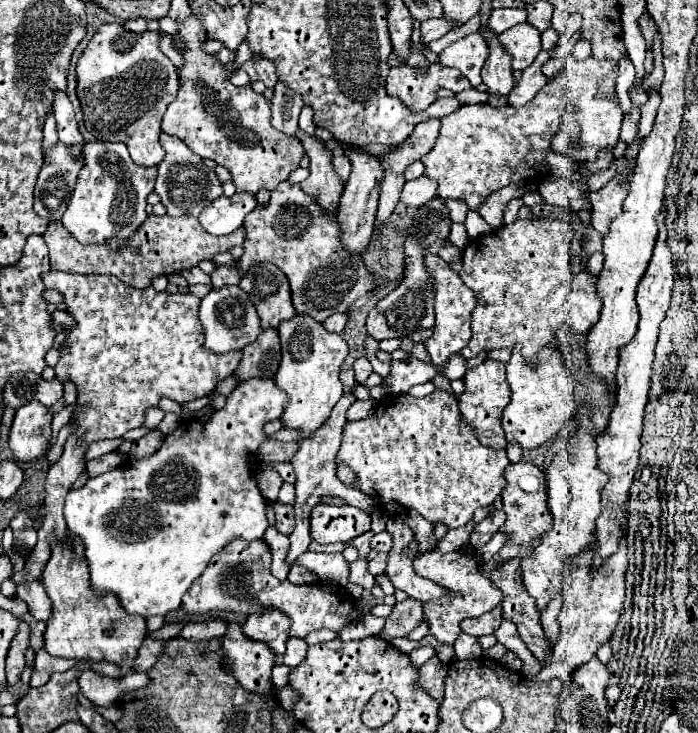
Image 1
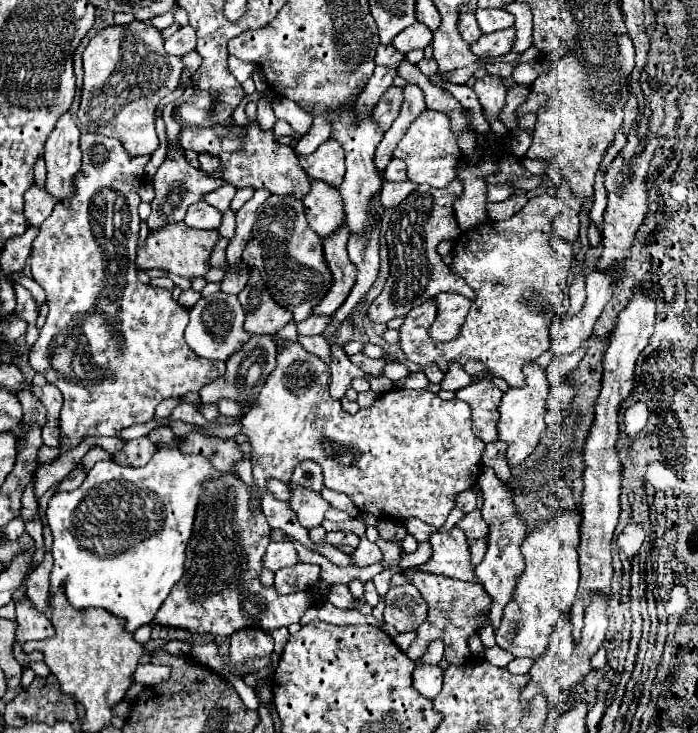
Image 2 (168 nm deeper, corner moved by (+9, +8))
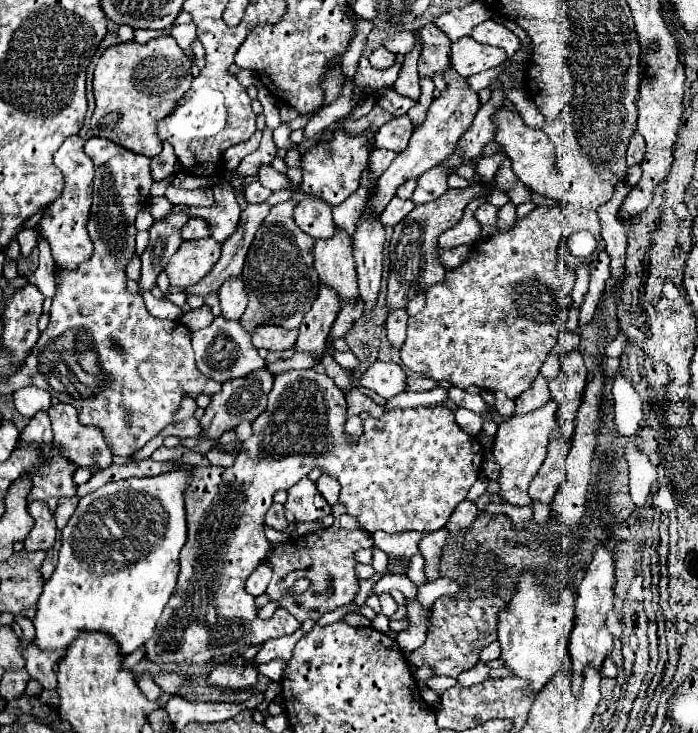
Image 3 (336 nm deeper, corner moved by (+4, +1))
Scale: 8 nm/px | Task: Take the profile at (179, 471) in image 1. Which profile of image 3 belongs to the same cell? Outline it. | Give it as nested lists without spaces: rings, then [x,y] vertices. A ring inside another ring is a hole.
[[[170,471],[158,477],[124,479],[106,483],[98,491],[80,499],[78,509],[62,529],[62,549],[52,577],[44,583],[38,599],[34,623],[34,645],[42,651],[66,649],[80,631],[108,633],[120,647],[120,655],[128,655],[142,647],[154,633],[156,621],[164,605],[174,593],[178,579],[178,555],[186,543],[186,513],[184,489],[188,485],[188,471]]]

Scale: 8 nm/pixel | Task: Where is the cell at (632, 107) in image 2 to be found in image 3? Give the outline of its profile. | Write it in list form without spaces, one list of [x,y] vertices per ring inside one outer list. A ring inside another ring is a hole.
[[[634,133],[634,135],[632,135],[632,139],[630,139],[630,145],[628,145],[628,153],[626,153],[626,165],[628,165],[628,167],[640,165],[642,155],[644,155],[644,143],[642,143],[642,137],[640,137],[638,133]]]

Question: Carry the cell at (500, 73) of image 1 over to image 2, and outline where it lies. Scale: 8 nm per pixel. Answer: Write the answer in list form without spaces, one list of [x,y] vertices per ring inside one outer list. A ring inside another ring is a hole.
[[[487,74],[485,78],[477,80],[475,86],[473,86],[483,110],[491,116],[497,116],[505,104],[505,92],[507,88],[503,86],[501,78],[499,76],[493,76],[493,74]]]

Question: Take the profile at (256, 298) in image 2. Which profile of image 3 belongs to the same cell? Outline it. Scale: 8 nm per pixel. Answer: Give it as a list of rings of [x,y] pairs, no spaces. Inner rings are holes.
[[[260,327],[252,335],[252,343],[256,349],[268,349],[268,351],[284,351],[294,347],[298,337],[296,329],[284,329],[284,327]]]

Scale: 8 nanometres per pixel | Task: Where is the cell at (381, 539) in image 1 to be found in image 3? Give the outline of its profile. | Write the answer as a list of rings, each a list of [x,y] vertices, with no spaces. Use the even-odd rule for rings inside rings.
[[[328,527],[318,529],[316,533],[304,535],[304,537],[290,537],[286,543],[272,545],[266,553],[266,563],[272,569],[272,579],[266,587],[266,595],[278,603],[278,607],[286,609],[290,615],[294,615],[300,623],[306,619],[320,619],[328,611],[336,611],[338,607],[344,607],[354,601],[358,595],[358,575],[356,575],[356,557],[354,553],[358,549],[374,547],[374,539],[370,533],[362,529],[340,529],[340,527]],[[296,579],[310,579],[310,587],[304,593],[292,595],[292,587]],[[332,583],[346,583],[348,587],[332,587]]]

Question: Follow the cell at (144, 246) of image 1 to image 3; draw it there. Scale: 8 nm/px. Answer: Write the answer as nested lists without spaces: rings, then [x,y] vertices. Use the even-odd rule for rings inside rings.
[[[212,237],[200,241],[184,241],[166,265],[170,285],[184,289],[198,283],[198,279],[208,275],[210,267],[214,267],[218,261],[218,247],[220,243],[216,243]]]

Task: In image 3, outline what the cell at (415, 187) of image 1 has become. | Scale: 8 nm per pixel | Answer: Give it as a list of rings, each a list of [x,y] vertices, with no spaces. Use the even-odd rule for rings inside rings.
[[[394,197],[394,199],[388,203],[386,211],[382,211],[380,223],[382,223],[384,227],[388,227],[388,225],[398,225],[412,209],[414,209],[414,203],[412,203],[410,199],[404,201],[404,199]]]

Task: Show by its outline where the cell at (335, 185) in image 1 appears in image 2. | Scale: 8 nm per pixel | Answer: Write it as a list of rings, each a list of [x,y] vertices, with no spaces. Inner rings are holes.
[[[309,178],[311,190],[303,198],[305,214],[311,228],[321,236],[329,236],[341,226],[343,220],[343,200],[337,188],[329,186],[327,182]]]

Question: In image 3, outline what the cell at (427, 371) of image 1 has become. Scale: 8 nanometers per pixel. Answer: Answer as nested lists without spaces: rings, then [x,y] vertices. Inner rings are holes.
[[[406,307],[392,311],[386,319],[386,331],[388,331],[388,341],[392,343],[394,349],[400,349],[400,345],[406,339],[406,321],[408,321],[408,313]]]

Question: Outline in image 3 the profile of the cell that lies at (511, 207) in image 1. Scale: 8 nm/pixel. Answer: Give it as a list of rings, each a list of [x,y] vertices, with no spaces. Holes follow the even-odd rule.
[[[482,203],[482,205],[474,211],[474,217],[476,217],[476,221],[482,223],[482,225],[496,223],[496,219],[498,219],[498,209],[496,209],[492,203]]]

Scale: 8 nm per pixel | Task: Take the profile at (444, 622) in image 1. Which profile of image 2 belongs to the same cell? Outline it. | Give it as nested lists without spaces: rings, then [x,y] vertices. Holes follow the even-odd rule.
[[[435,640],[433,644],[429,644],[425,656],[417,660],[417,664],[439,664],[441,658],[443,658],[443,640]]]

